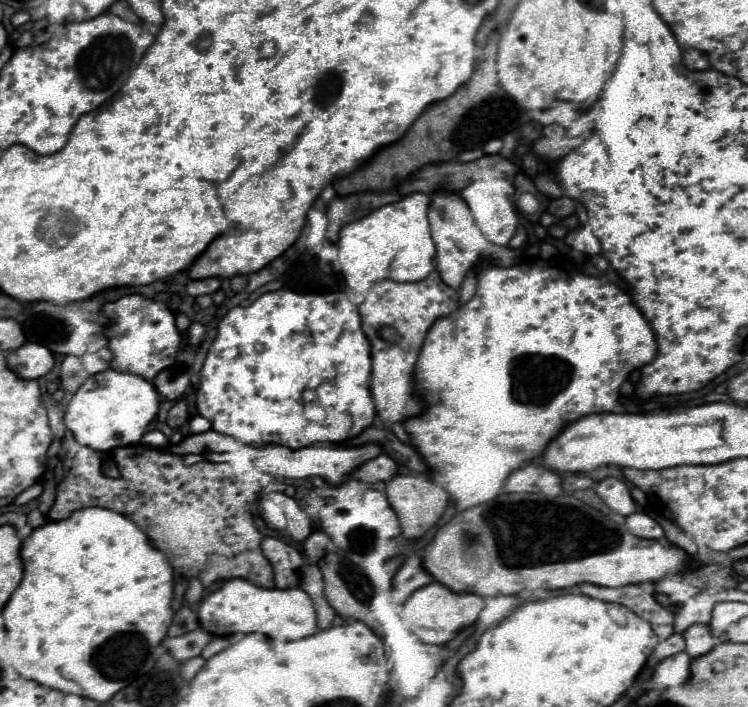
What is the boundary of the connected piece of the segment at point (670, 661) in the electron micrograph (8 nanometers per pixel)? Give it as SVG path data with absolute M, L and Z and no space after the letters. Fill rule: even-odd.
M679 652L671 658L665 658L663 662L657 664L655 674L651 678L651 682L655 686L669 688L669 686L681 686L691 678L691 656L687 656L687 652Z

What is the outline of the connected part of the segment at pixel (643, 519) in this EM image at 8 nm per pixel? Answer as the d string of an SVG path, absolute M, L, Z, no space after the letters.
M633 512L631 516L627 516L625 526L633 536L639 536L639 538L649 538L649 540L663 538L663 528L643 512Z

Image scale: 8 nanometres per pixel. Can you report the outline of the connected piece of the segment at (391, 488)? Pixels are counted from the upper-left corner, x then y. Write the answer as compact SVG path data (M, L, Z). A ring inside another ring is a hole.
M397 474L391 480L387 480L385 496L401 522L405 538L423 536L429 528L433 528L437 524L437 520L441 518L441 514L445 512L445 508L449 504L449 494L441 486L437 486L427 476L413 476L413 474Z

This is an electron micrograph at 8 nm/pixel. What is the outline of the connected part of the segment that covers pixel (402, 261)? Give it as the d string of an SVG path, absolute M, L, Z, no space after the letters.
M415 192L395 204L387 204L373 214L341 228L337 242L337 260L349 290L367 292L379 280L419 282L435 268L435 244L429 232L427 208L431 198Z

